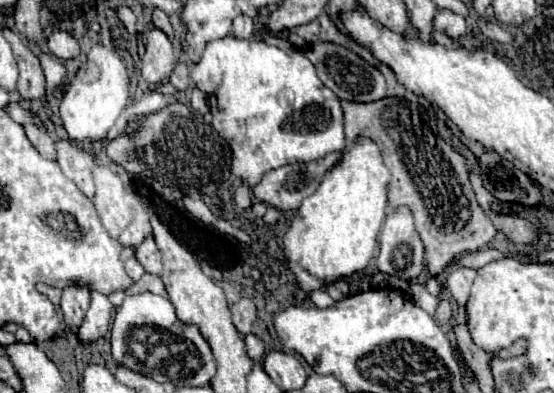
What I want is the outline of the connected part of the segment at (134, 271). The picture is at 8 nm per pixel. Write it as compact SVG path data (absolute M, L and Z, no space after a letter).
M134 256L128 258L124 266L126 266L126 274L128 274L132 280L138 280L138 278L144 274L144 268L140 266L140 262L138 262Z

